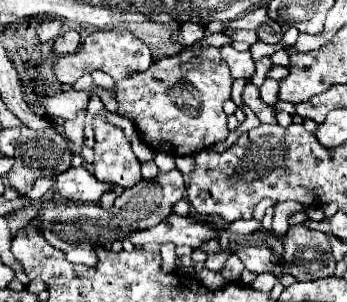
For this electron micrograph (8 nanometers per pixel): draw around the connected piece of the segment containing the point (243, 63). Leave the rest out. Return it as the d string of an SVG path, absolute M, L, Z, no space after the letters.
M220 46L218 48L224 62L230 66L232 78L250 78L254 74L254 62L250 52L236 52L232 46Z

